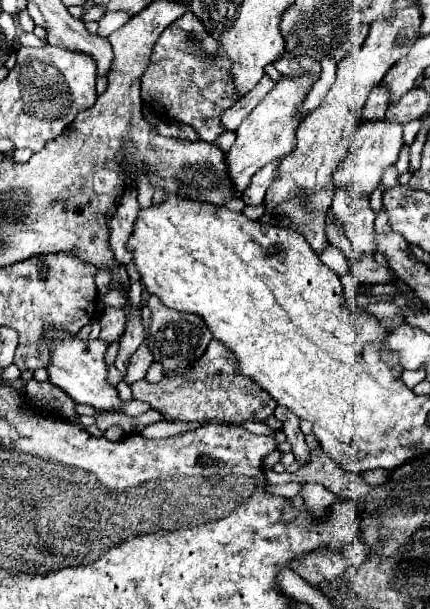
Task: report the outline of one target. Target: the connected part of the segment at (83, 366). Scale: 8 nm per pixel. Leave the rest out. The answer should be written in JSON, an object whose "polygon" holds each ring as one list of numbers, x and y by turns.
{"polygon":[[52,332,52,338,58,338,60,342,52,346,52,360,48,364,50,382,60,386,64,392,68,392,76,404,90,404,96,410,104,412,124,412,124,414,144,414,150,410,148,404,140,400,122,400,118,390,108,382,108,366,106,366,106,350,108,342,104,340,80,340,78,336,70,336,64,332]]}

